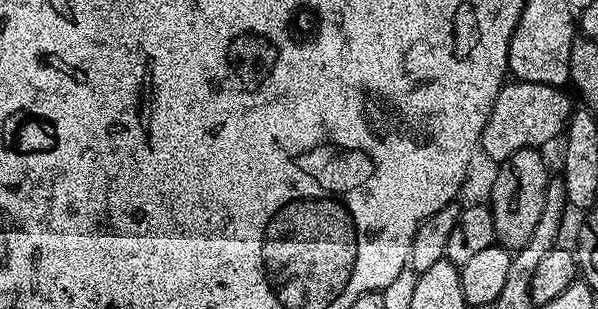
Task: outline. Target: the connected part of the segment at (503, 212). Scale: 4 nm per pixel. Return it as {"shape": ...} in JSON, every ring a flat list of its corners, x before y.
{"shape":[[522,149,509,159,505,159,497,171,496,183,493,184,489,208,493,215,495,240,512,251,525,247,541,220,541,211,545,207,545,191,549,174,539,149]]}

